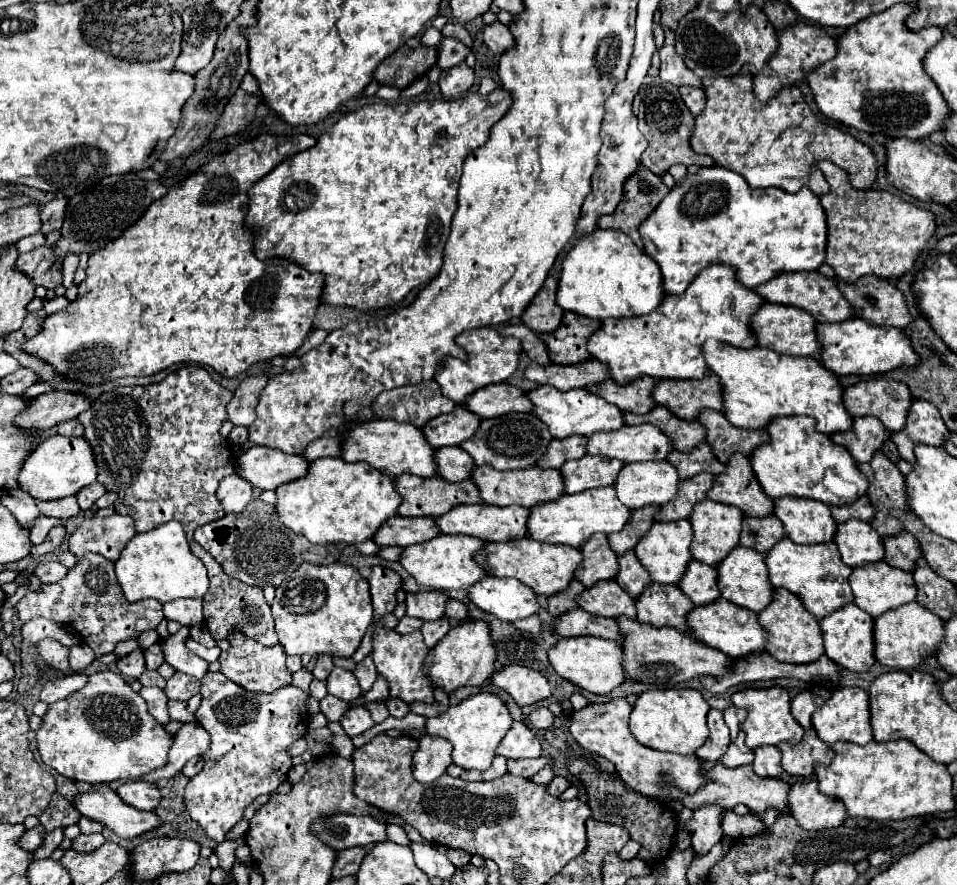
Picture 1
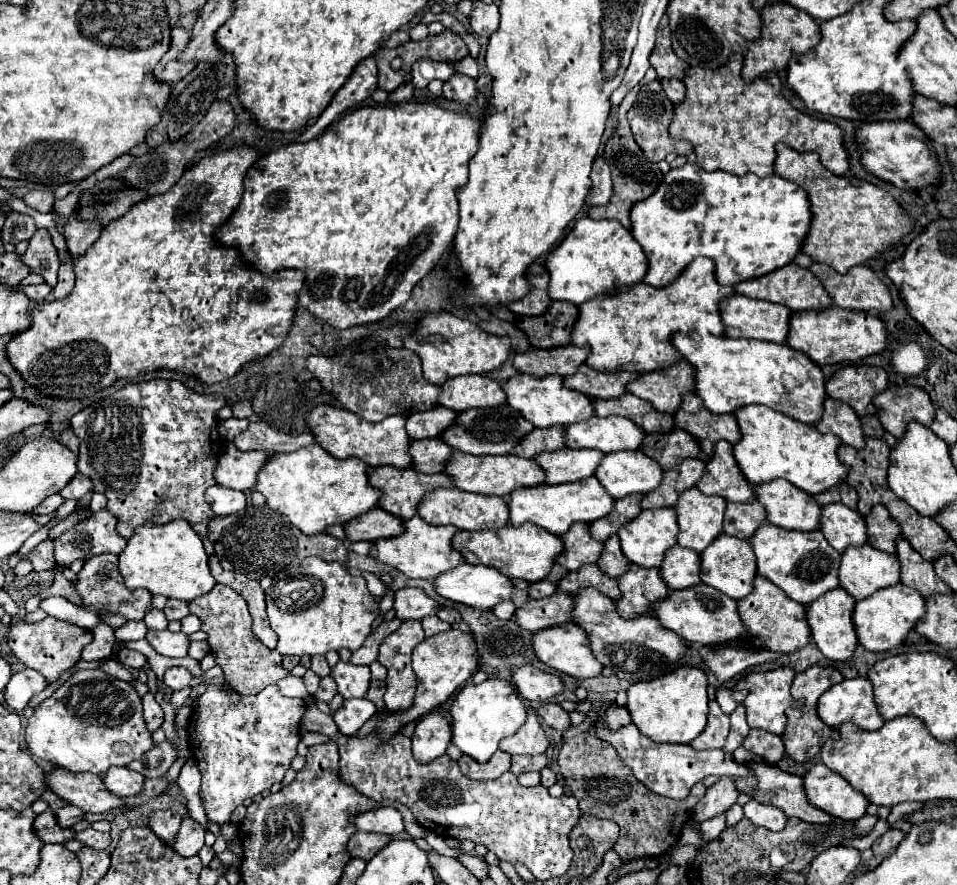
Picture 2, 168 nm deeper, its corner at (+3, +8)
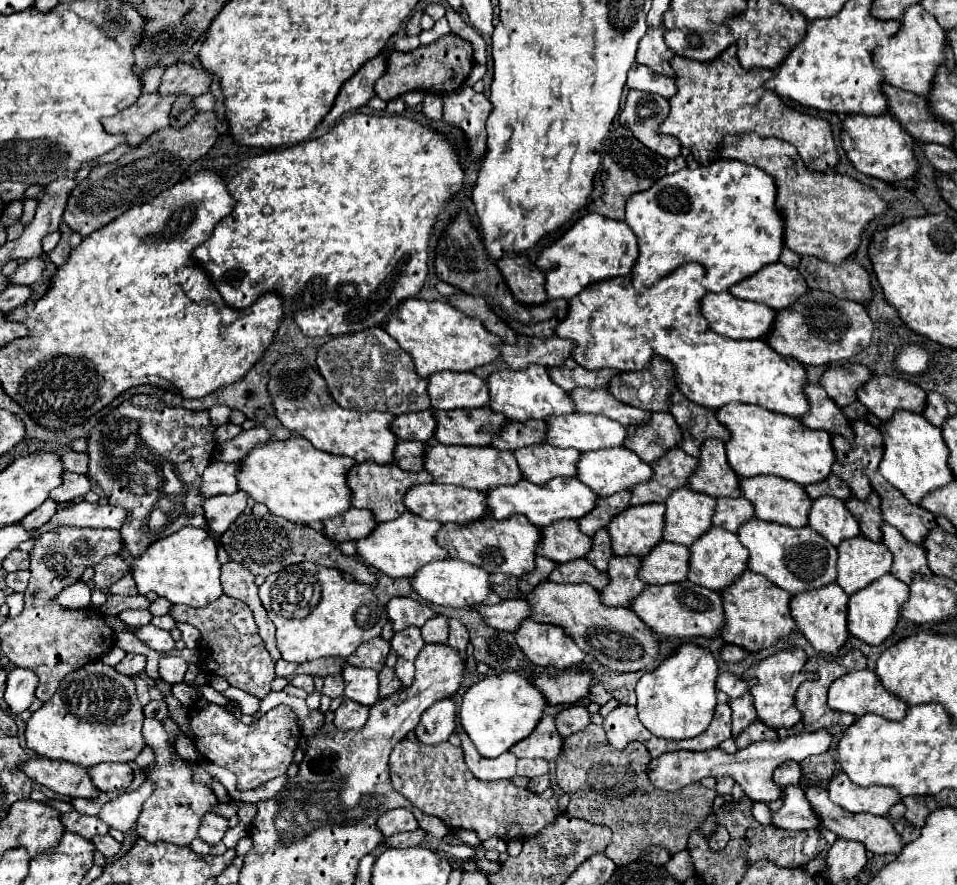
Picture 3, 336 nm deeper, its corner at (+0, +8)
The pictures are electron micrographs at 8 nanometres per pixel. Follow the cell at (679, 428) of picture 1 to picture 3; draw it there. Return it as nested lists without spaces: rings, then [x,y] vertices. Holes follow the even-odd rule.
[[[574,389],[570,393],[574,399],[578,413],[598,413],[604,417],[610,417],[614,421],[620,421],[622,425],[640,425],[648,421],[650,413],[636,409],[632,405],[624,405],[622,401],[616,401],[608,389]]]

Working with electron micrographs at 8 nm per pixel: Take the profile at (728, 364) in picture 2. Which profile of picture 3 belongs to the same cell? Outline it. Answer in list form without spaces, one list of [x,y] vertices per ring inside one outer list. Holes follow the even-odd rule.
[[[660,329],[652,335],[652,343],[654,343],[654,351],[660,357],[672,361],[672,365],[676,367],[676,383],[678,383],[680,391],[696,405],[720,409],[732,401],[738,401],[738,403],[754,403],[768,411],[790,415],[796,419],[800,419],[800,417],[804,417],[804,413],[808,413],[808,399],[804,397],[804,385],[808,385],[806,369],[796,359],[776,353],[766,341],[760,341],[760,339],[734,341],[734,339],[722,337],[714,331],[704,331],[698,335],[698,339],[684,341],[676,331]]]

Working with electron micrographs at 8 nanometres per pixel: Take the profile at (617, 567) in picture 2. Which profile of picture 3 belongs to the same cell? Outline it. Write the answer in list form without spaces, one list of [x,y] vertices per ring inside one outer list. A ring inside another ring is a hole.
[[[600,529],[592,537],[592,551],[586,555],[586,561],[590,561],[598,571],[606,571],[608,563],[612,559],[612,549],[610,549],[610,535],[606,529]]]

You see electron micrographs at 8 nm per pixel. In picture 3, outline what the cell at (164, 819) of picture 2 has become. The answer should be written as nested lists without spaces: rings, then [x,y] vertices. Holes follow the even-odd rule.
[[[144,719],[142,735],[146,739],[146,745],[150,745],[156,751],[156,761],[154,761],[156,767],[148,773],[148,779],[156,781],[156,791],[144,801],[142,813],[136,823],[136,833],[138,837],[144,837],[146,841],[166,841],[174,845],[190,845],[196,839],[200,817],[206,815],[208,809],[218,803],[218,799],[212,789],[190,781],[192,771],[182,759],[170,757],[168,735],[158,719]]]

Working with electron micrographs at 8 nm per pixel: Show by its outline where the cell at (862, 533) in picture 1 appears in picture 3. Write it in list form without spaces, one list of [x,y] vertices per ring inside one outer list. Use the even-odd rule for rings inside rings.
[[[828,495],[812,503],[808,527],[828,539],[832,545],[840,545],[840,541],[860,535],[860,525],[856,517],[852,517],[852,513],[846,509],[844,501]]]

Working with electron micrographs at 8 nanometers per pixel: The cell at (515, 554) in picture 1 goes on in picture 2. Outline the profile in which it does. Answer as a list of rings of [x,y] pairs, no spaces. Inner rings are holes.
[[[527,523],[521,527],[505,525],[499,531],[459,531],[451,545],[459,551],[467,563],[479,563],[501,571],[509,579],[523,579],[527,583],[535,583],[547,577],[549,569],[555,565],[555,557],[561,553],[563,543],[557,535]]]

